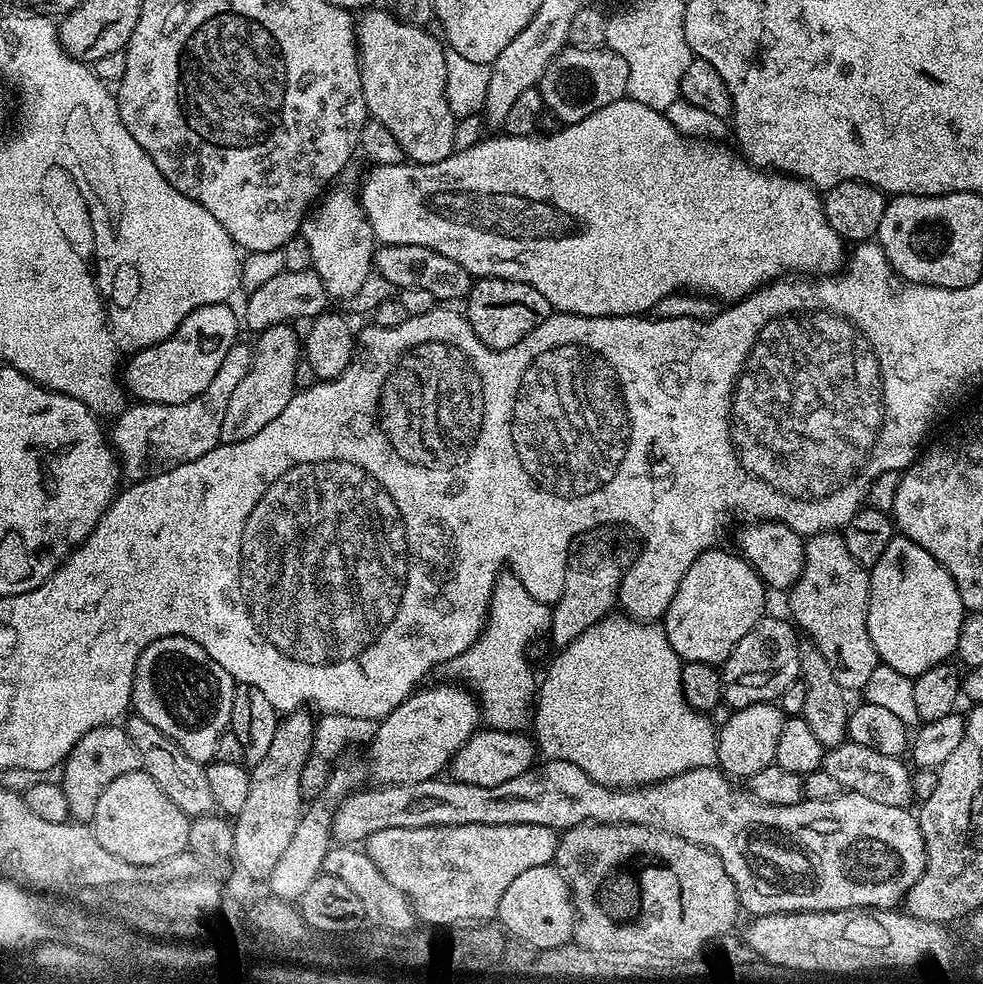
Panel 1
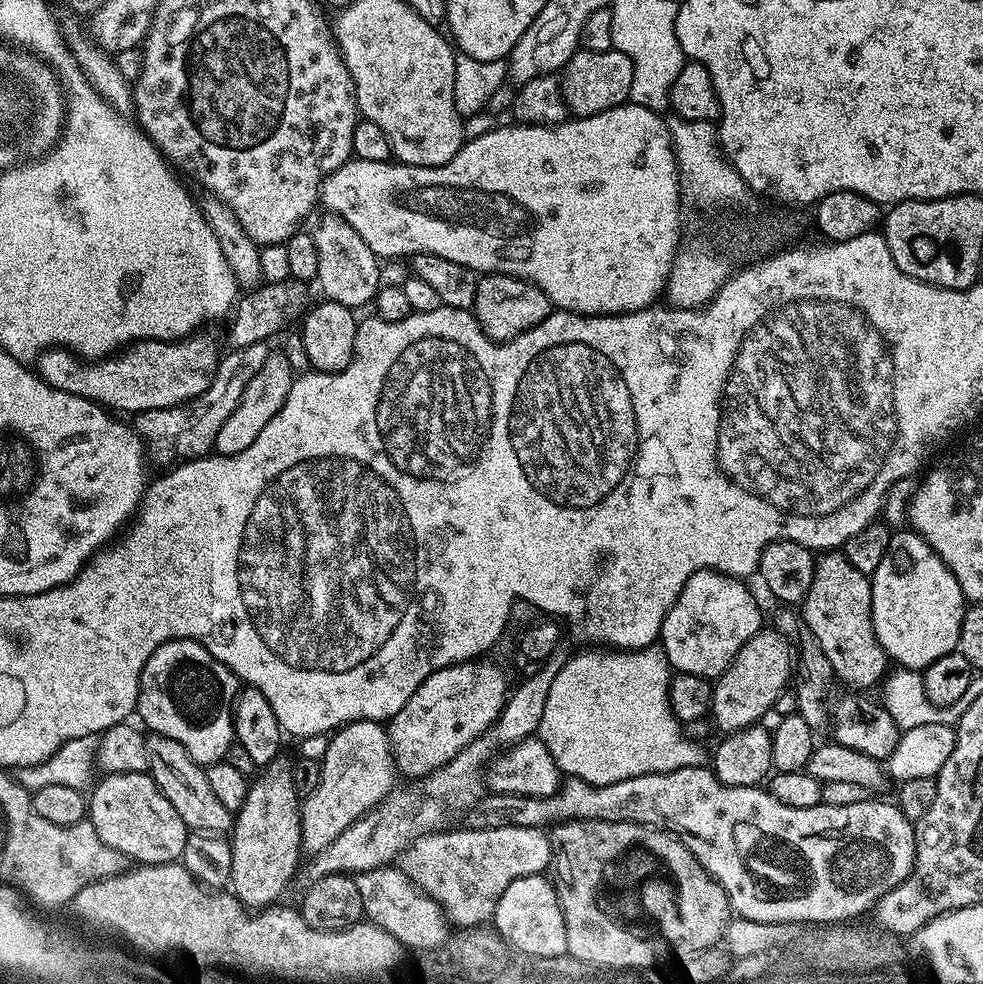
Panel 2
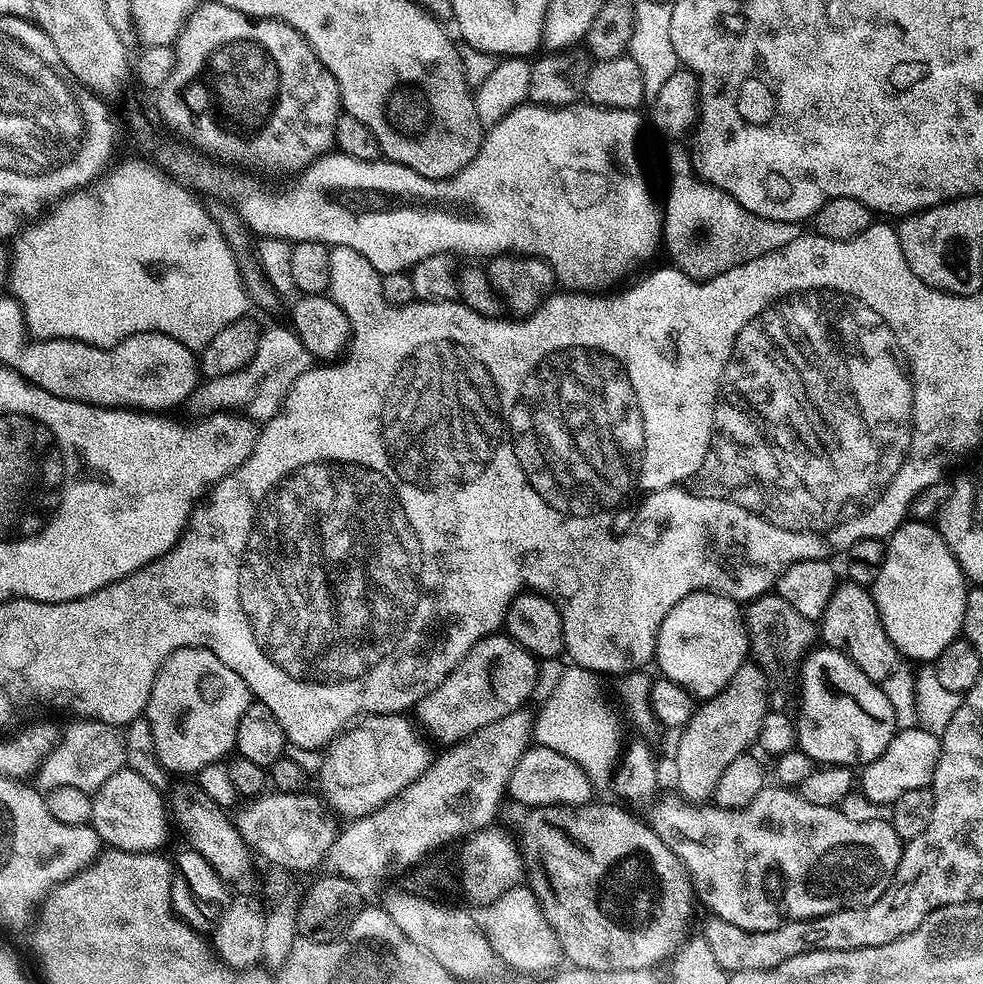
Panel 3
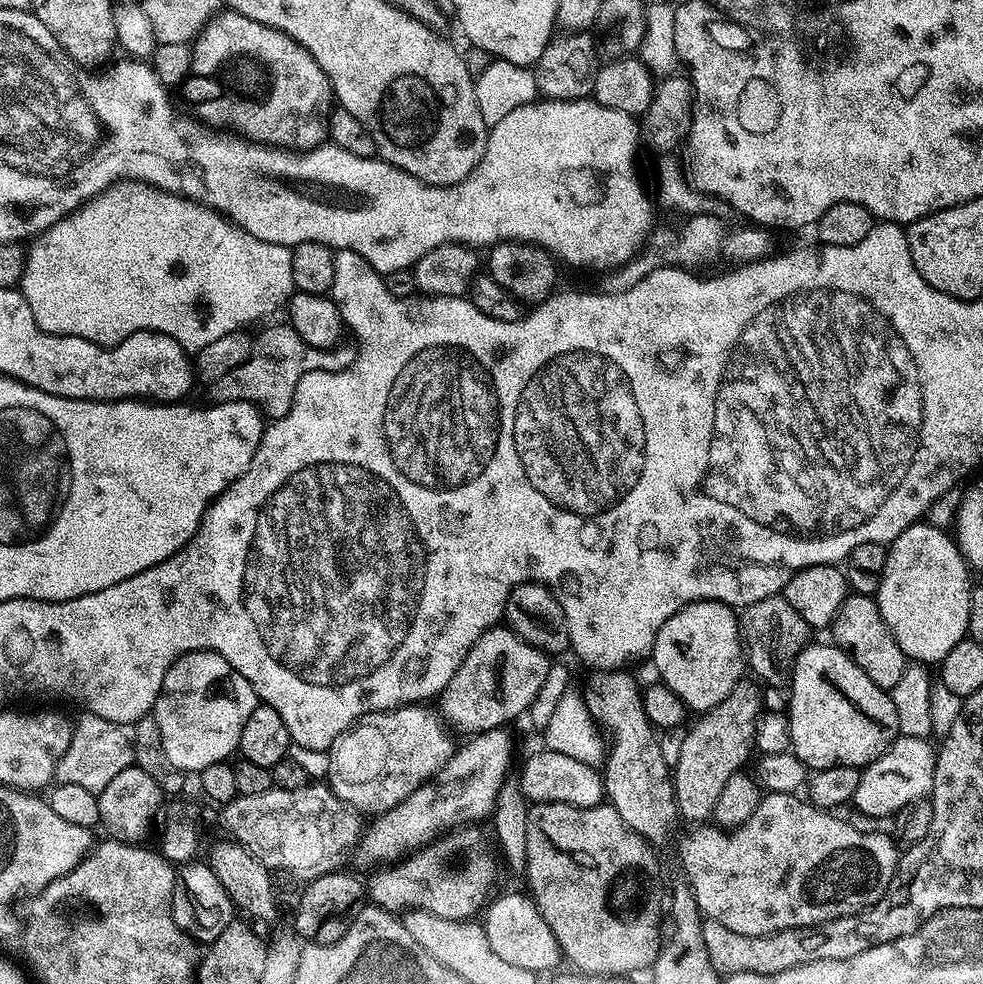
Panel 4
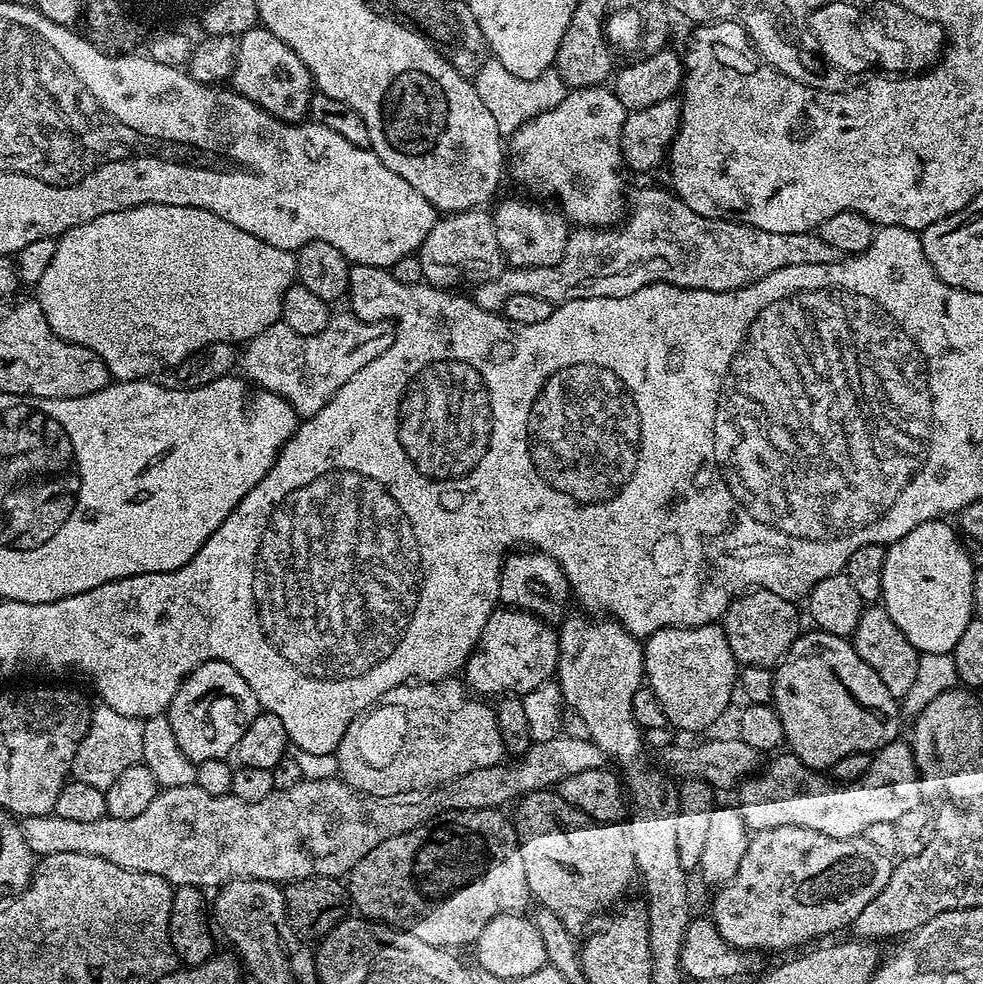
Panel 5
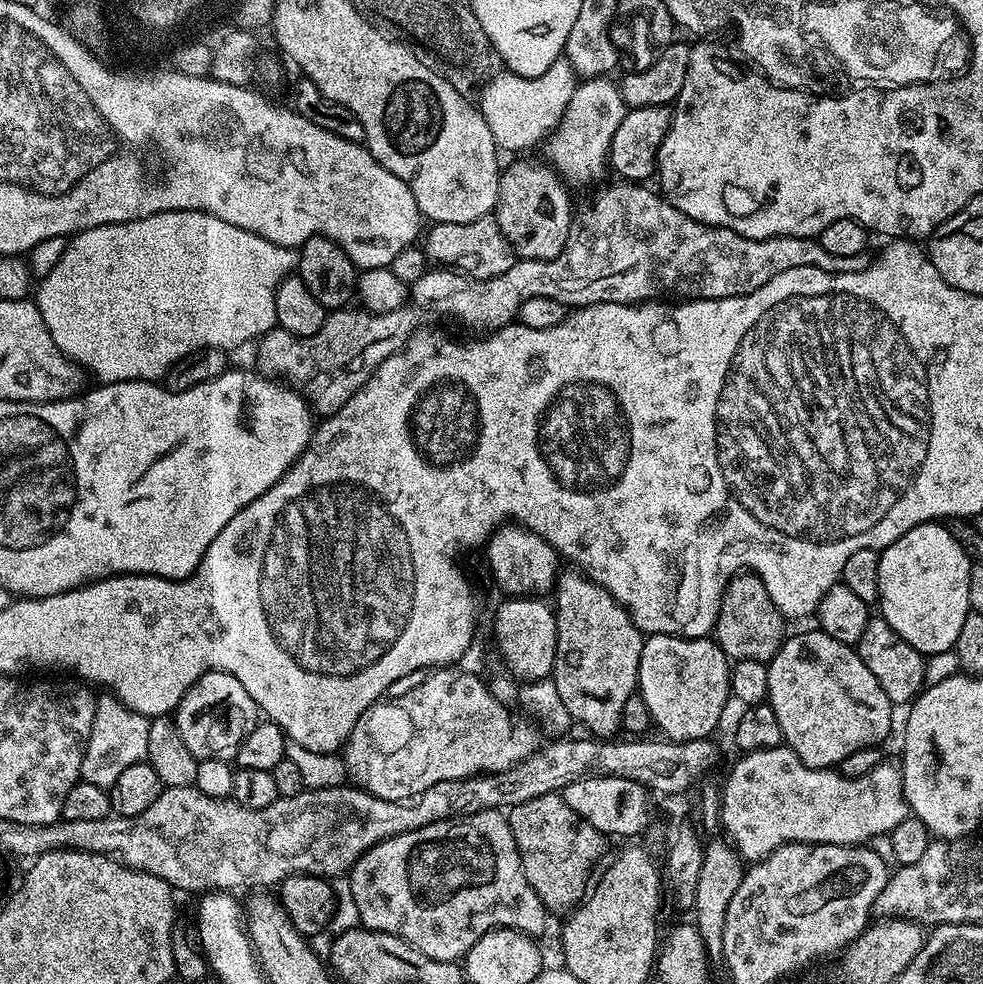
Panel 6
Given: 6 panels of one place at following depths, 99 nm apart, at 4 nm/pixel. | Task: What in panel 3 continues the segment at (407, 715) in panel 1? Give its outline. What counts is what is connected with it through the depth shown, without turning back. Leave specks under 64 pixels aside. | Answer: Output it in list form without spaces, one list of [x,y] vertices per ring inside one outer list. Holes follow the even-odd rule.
[[[493,634],[482,638],[458,662],[458,666],[430,694],[421,698],[414,709],[419,727],[429,732],[440,746],[451,746],[470,734],[506,718],[514,710],[525,707],[536,688],[538,661],[507,634]]]

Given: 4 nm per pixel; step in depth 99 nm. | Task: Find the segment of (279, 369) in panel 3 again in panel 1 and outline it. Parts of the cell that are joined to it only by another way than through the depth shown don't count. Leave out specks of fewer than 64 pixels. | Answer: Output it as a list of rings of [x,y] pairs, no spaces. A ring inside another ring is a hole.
[[[244,342],[235,344],[230,354],[222,358],[222,366],[218,366],[218,374],[214,374],[214,382],[210,382],[210,386],[206,386],[206,390],[202,390],[198,398],[190,398],[190,402],[181,404],[136,402],[133,403],[133,408],[132,405],[125,407],[124,411],[115,417],[113,424],[116,425],[113,426],[112,432],[110,428],[110,443],[118,457],[123,475],[132,482],[148,480],[151,476],[157,476],[158,473],[169,468],[177,468],[186,462],[194,462],[210,450],[214,450],[217,444],[221,443],[222,418],[226,418],[226,406],[230,406],[230,397],[233,396],[238,382],[242,382],[242,378],[246,378],[246,374],[252,368],[252,353],[253,349],[249,345],[247,348]]]

